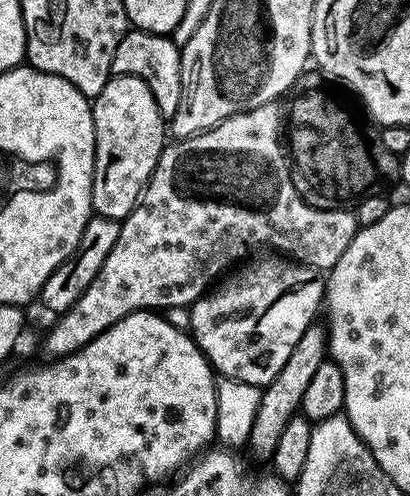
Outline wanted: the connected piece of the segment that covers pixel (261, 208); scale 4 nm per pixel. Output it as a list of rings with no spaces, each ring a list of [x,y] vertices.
[[[275,102],[258,105],[254,109],[238,113],[234,117],[223,119],[221,123],[214,125],[208,131],[191,135],[189,139],[178,139],[169,142],[165,146],[164,152],[158,157],[158,165],[154,169],[152,178],[149,179],[147,187],[144,188],[140,202],[120,223],[118,241],[114,241],[114,249],[110,249],[110,257],[106,257],[102,269],[98,269],[98,277],[94,277],[94,281],[90,281],[86,293],[82,293],[82,297],[78,297],[78,301],[74,306],[69,311],[63,312],[57,318],[60,320],[49,329],[48,336],[44,339],[44,351],[48,354],[48,357],[59,357],[74,353],[86,346],[91,339],[98,337],[106,329],[110,329],[110,325],[114,325],[122,317],[133,315],[136,311],[152,311],[153,309],[163,309],[170,306],[191,308],[192,304],[204,296],[221,276],[231,272],[245,258],[243,255],[247,253],[248,247],[256,247],[259,243],[264,247],[268,247],[264,249],[275,249],[277,252],[291,257],[297,263],[305,263],[311,267],[316,267],[321,273],[327,272],[338,261],[338,257],[342,257],[342,253],[346,253],[346,245],[350,245],[350,241],[358,230],[356,216],[348,209],[323,211],[317,207],[312,207],[296,192],[296,187],[292,183],[293,170],[290,166],[290,159],[282,146],[282,111],[281,108],[279,111],[276,106]]]

